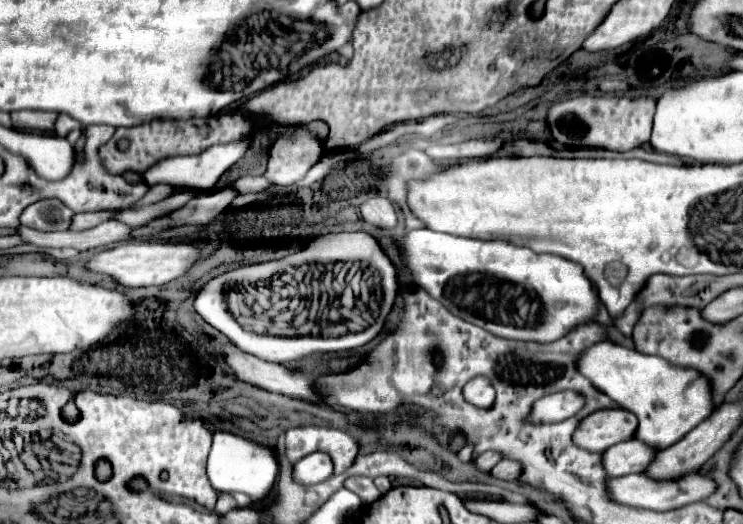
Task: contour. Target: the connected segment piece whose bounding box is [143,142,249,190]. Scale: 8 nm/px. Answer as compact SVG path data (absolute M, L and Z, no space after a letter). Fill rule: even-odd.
M231 142L225 146L211 146L199 156L177 156L177 158L165 158L153 168L149 168L147 174L143 174L145 182L149 186L153 184L173 184L177 188L191 188L191 190L209 190L217 184L221 174L229 170L249 148L249 142Z

